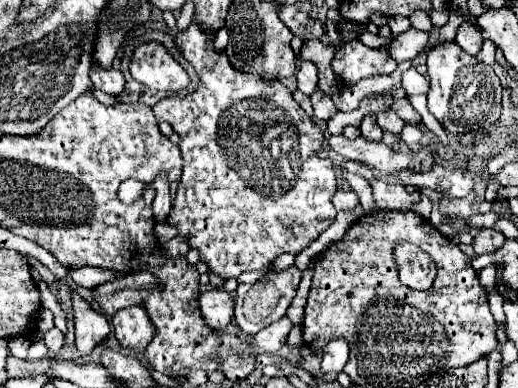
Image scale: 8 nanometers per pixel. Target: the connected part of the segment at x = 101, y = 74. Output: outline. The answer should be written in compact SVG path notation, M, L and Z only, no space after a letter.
M93 65L91 69L91 81L97 89L109 93L109 95L119 95L123 91L123 85L125 85L125 79L121 75L119 69L103 69L99 65Z

